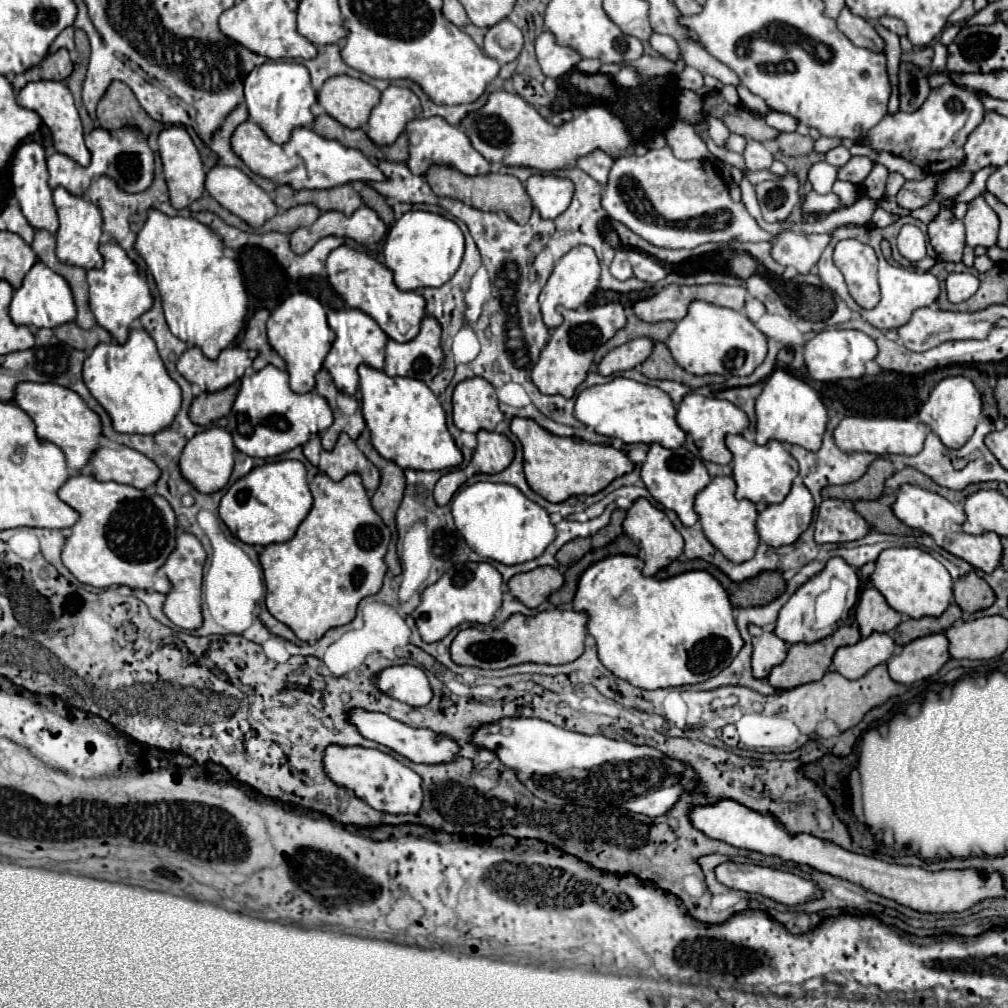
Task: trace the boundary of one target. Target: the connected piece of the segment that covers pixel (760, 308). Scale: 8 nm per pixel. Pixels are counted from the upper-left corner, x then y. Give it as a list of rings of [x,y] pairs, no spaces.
[[[747,300],[743,312],[749,316],[751,322],[757,322],[757,320],[767,312],[767,308],[765,308],[763,302],[759,302],[759,300]]]

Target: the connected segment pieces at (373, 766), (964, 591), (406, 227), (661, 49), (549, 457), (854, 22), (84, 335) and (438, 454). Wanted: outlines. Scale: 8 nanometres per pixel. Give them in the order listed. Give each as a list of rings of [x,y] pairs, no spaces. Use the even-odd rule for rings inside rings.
[[[329,744],[323,754],[323,772],[333,780],[333,784],[351,790],[357,798],[367,802],[371,808],[387,814],[415,814],[421,808],[421,776],[415,774],[405,764],[397,762],[393,756],[379,750],[369,750],[361,746],[339,746]]]
[[[969,572],[967,576],[955,580],[953,590],[959,608],[969,614],[977,610],[985,610],[995,602],[995,594],[989,588],[989,584],[983,578],[979,578],[975,572]]]
[[[407,212],[403,214],[385,236],[383,256],[385,266],[393,272],[393,280],[399,290],[419,290],[427,286],[443,286],[459,268],[463,258],[463,232],[459,226],[433,212]]]
[[[653,32],[653,36],[651,36],[649,42],[651,42],[653,50],[657,50],[661,56],[671,58],[671,60],[677,58],[679,48],[677,48],[677,42],[675,42],[671,36],[665,36],[665,34],[659,34],[659,32]]]
[[[513,418],[511,432],[521,440],[525,454],[525,478],[529,486],[549,502],[565,502],[571,496],[597,494],[609,486],[615,478],[629,474],[635,466],[621,450],[605,444],[589,444],[581,438],[561,438],[545,432],[537,422],[525,418]]]
[[[847,8],[837,18],[837,28],[857,46],[869,48],[871,52],[885,52],[885,40],[877,34],[877,30],[861,16],[851,14]]]
[[[67,322],[67,324],[57,326],[53,332],[63,344],[67,344],[75,350],[85,350],[85,352],[91,352],[101,342],[111,342],[111,334],[107,330],[103,330],[101,326],[83,330],[75,322]]]
[[[359,366],[359,390],[371,444],[383,458],[393,460],[403,470],[445,470],[461,464],[463,454],[447,430],[445,410],[425,382],[391,378],[381,370]]]

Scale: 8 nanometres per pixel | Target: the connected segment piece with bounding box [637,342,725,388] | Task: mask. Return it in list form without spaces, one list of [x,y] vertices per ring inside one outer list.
[[[657,342],[653,348],[653,354],[637,366],[637,370],[647,376],[649,380],[675,380],[681,384],[687,384],[691,388],[699,386],[709,386],[709,384],[723,384],[723,376],[693,376],[685,372],[671,356],[667,346],[663,342]]]

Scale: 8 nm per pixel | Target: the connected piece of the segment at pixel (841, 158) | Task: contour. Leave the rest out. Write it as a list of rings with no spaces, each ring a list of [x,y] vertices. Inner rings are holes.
[[[837,146],[837,148],[833,148],[833,150],[829,150],[827,154],[825,154],[825,162],[829,162],[831,166],[843,166],[843,164],[847,164],[847,160],[849,160],[851,156],[849,156],[849,150],[847,148],[843,148],[843,146]]]

